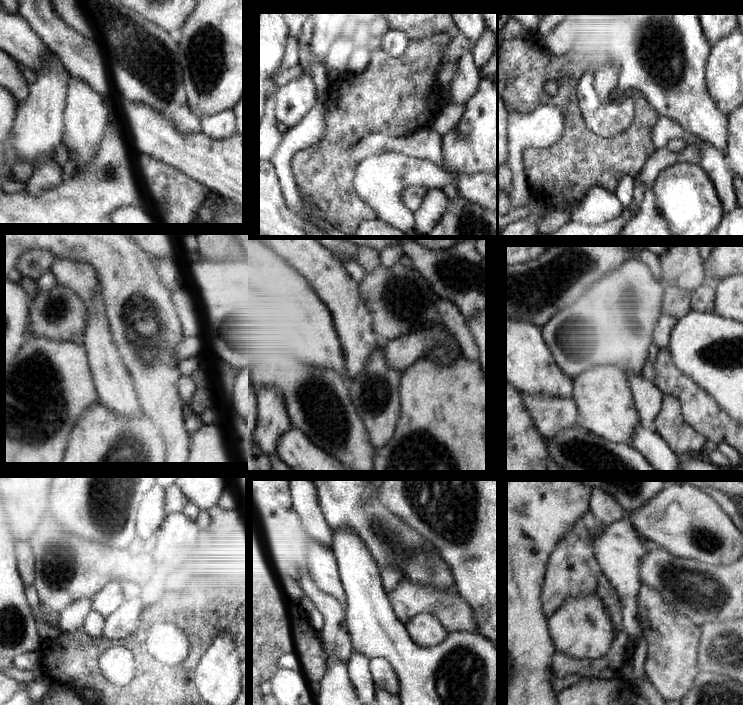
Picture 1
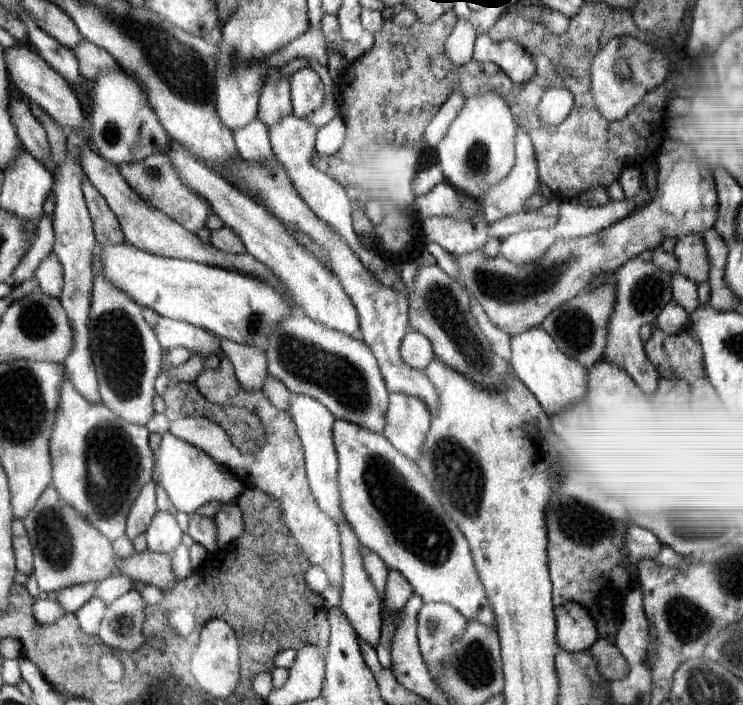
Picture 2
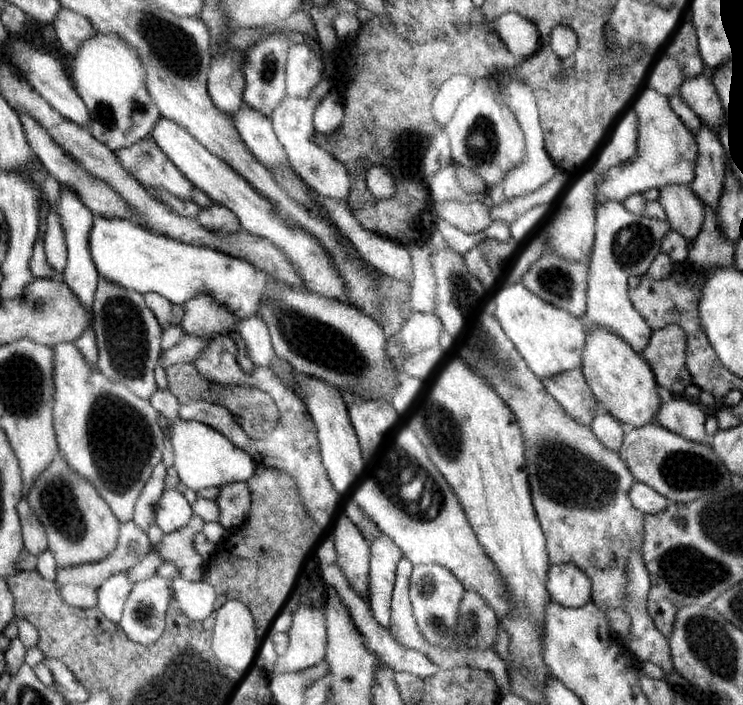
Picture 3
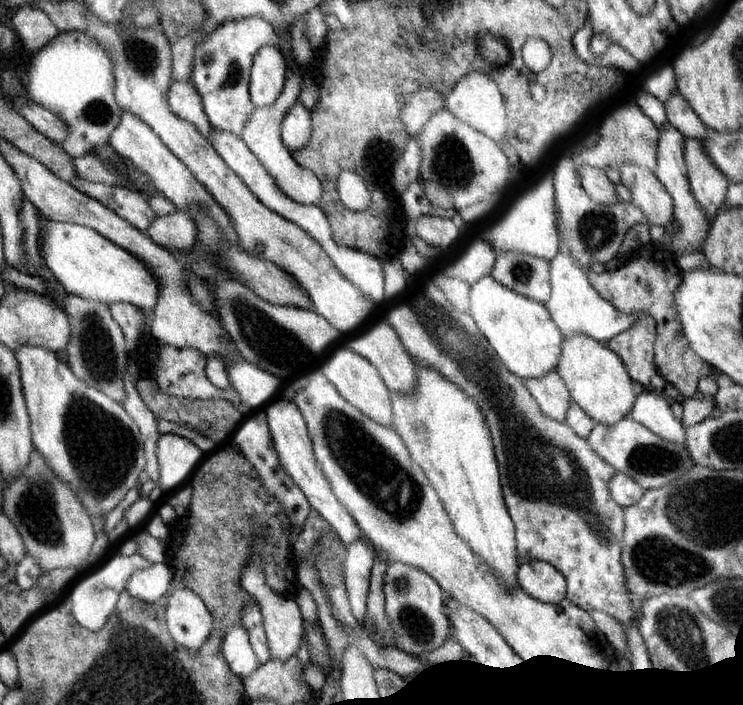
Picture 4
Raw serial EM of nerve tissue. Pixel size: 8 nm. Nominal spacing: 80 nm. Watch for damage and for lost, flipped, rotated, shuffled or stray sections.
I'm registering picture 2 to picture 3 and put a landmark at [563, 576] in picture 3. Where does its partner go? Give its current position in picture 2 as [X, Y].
[567, 621]

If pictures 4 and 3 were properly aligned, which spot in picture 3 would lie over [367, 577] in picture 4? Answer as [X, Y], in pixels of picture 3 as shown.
[392, 579]

